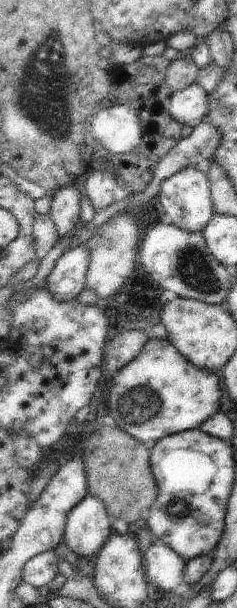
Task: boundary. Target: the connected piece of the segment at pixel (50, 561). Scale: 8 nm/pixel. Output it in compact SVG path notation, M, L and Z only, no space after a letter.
M46 551L32 557L23 572L24 580L38 588L52 584L60 574L60 557L54 551Z

